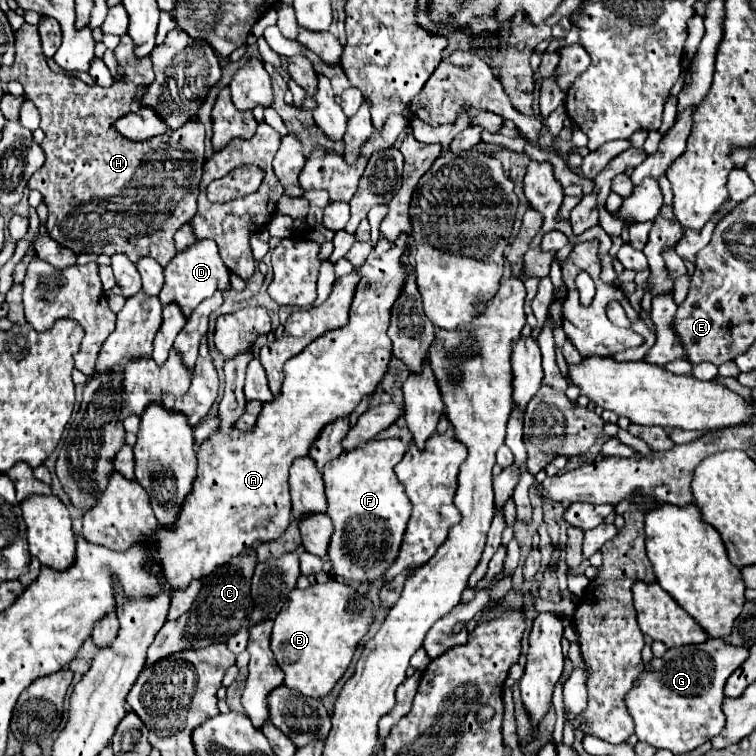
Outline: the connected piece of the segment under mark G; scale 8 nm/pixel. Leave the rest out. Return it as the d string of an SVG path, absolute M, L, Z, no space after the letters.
M708 638L698 646L668 648L662 658L646 662L642 676L626 694L626 708L634 720L638 740L654 748L684 754L720 734L724 728L724 682L746 656L748 648L744 646L730 646L722 640Z

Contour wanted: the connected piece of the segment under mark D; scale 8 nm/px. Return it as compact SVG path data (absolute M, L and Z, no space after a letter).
M196 240L192 246L184 248L182 252L176 252L176 256L164 266L164 286L160 290L160 302L166 304L178 304L188 316L202 300L210 298L218 288L226 290L230 284L228 280L228 270L218 254L216 242L210 240Z

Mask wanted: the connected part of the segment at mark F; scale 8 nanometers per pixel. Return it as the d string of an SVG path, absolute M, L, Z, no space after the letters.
M386 438L386 440L370 440L350 452L342 452L338 458L330 460L324 466L324 482L326 482L326 496L328 496L328 510L326 514L334 522L334 534L330 538L328 560L332 562L334 574L342 576L344 580L358 580L358 582L374 582L384 576L384 572L394 564L398 558L402 534L406 530L406 522L410 518L410 500L406 498L402 484L394 474L394 466L402 460L406 452L406 444L400 438Z

